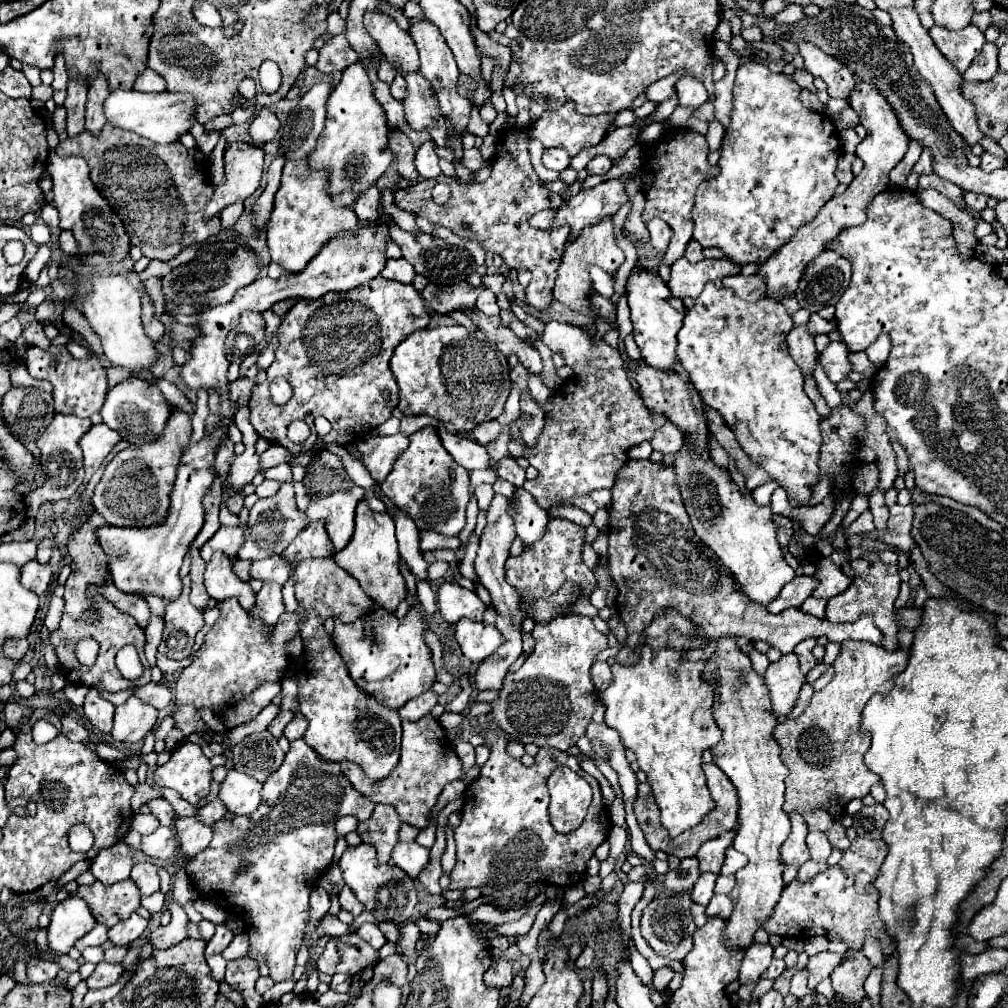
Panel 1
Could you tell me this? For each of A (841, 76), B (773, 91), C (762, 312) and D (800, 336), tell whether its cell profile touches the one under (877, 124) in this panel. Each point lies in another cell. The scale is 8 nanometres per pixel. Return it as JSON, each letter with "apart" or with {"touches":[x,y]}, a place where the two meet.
{"A":{"touches":[853,90]},"B":{"touches":[797,230]},"C":{"touches":[772,299]},"D":"apart"}

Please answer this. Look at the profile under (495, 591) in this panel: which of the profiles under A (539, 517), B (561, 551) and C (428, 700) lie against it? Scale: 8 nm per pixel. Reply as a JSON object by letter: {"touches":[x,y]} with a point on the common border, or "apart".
{"A":{"touches":[511,518]},"B":{"touches":[513,588]},"C":"apart"}

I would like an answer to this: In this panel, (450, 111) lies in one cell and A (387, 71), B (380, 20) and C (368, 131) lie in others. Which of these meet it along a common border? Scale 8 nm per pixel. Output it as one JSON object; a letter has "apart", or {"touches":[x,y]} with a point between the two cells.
{"A":"apart","B":{"touches":[417,49]},"C":"apart"}

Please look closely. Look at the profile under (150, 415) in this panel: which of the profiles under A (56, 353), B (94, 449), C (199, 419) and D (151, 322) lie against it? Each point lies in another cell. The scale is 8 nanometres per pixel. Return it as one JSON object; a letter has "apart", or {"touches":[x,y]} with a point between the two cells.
{"A":{"touches":[104,400]},"B":{"touches":[113,429]},"C":"apart","D":"apart"}

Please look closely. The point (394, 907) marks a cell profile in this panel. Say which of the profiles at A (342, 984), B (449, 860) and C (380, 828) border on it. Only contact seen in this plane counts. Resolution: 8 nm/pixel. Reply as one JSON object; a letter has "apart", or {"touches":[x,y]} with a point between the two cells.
{"A":"apart","B":"apart","C":{"touches":[375,851]}}

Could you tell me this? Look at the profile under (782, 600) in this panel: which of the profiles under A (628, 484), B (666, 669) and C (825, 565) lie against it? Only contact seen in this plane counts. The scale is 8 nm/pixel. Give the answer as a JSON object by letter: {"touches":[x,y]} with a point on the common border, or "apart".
{"A":{"touches":[782,611]},"B":"apart","C":{"touches":[815,586]}}

